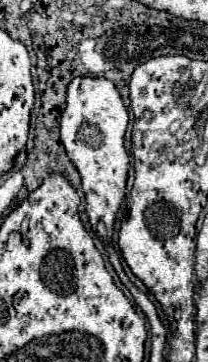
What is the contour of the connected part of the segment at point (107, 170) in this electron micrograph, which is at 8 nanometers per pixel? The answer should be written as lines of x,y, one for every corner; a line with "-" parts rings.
73,78
67,90
67,108
61,118
61,142
69,160
75,164
81,176
81,188
87,200
89,222
103,240
113,234
115,214
125,198
129,156
125,152
123,136
127,130
129,114
115,88
107,78

